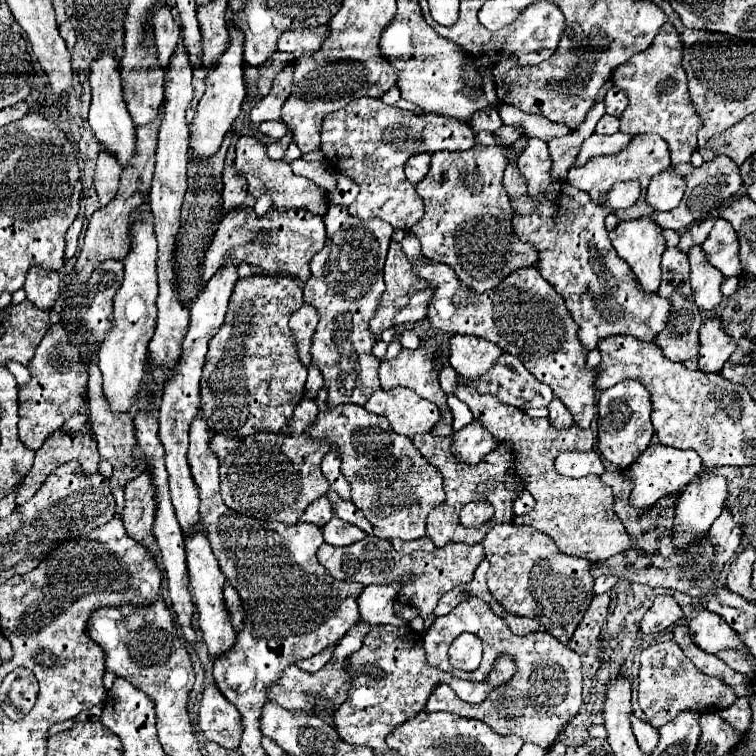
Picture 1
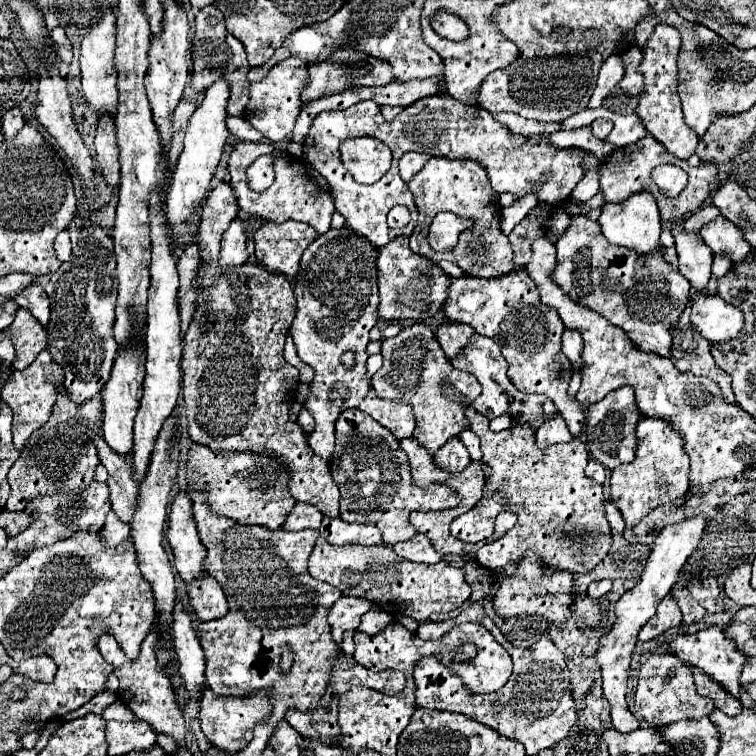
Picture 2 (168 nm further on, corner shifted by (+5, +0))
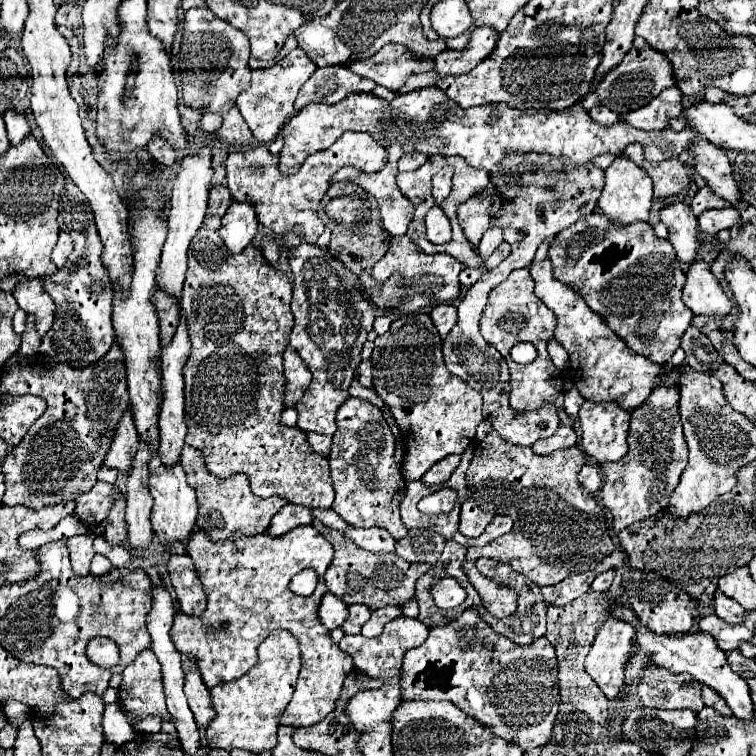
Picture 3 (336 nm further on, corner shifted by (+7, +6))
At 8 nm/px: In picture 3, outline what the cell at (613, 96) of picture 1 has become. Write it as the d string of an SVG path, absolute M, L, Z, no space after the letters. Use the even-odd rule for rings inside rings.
M636 36L630 52L624 56L620 66L616 66L616 70L610 70L602 78L602 82L594 88L594 92L598 94L602 106L608 106L610 110L614 110L618 114L626 114L628 110L636 110L640 106L646 106L664 88L674 86L674 82L676 80L674 80L674 74L672 74L672 66L666 60L666 56L648 48L648 44L640 36Z

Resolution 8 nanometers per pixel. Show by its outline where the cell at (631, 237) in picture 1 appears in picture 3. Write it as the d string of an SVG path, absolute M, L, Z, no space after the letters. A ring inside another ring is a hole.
M618 156L610 168L606 170L606 186L602 190L602 196L598 200L600 212L618 226L628 226L632 222L648 222L650 220L650 206L652 206L652 180L644 170L640 170L634 162L628 162L628 158Z

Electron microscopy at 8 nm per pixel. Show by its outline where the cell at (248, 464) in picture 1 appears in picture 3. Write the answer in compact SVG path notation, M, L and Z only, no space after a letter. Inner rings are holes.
M188 444L182 448L180 466L184 468L188 484L196 490L196 496L198 496L196 526L206 530L210 534L210 538L214 538L214 540L224 540L234 532L242 532L248 536L264 534L270 526L272 516L286 504L286 500L280 496L260 498L260 496L252 494L246 474L232 474L230 478L224 478L224 480L216 478L212 472L208 472L208 468L204 464L204 454L198 448L192 448Z

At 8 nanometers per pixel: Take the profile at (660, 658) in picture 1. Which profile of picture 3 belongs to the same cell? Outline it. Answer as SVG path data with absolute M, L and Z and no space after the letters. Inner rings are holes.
M656 664L644 668L638 682L638 696L644 706L660 710L690 708L700 712L704 708L700 698L700 682L696 682L690 674L672 674Z

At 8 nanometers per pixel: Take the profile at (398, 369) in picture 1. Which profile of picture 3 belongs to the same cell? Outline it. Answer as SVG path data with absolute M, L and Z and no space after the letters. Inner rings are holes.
M408 314L392 322L390 330L374 340L372 376L376 394L390 406L390 412L400 428L406 458L402 462L404 478L422 478L424 472L448 454L462 454L476 434L476 426L484 420L480 392L470 388L462 378L448 372L442 360L442 338L428 314Z

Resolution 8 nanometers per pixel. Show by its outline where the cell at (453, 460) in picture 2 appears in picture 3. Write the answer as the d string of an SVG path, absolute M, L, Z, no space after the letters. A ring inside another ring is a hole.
M452 454L448 458L442 458L440 462L436 462L432 466L432 470L428 470L424 476L422 476L422 482L426 482L428 486L432 484L442 484L450 478L450 474L456 470L456 466L460 464L460 456L458 454Z

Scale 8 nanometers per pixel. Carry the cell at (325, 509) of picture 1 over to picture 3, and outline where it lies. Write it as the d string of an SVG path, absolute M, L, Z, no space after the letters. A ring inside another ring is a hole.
M286 504L282 506L276 516L272 518L270 522L270 528L266 534L272 534L272 536L280 536L296 526L302 526L302 524L312 524L314 516L312 516L312 510L306 508L306 506L298 506L298 504Z

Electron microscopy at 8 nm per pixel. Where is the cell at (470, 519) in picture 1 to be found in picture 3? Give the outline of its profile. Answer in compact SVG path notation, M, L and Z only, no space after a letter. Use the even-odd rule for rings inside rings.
M496 432L488 434L474 450L466 472L468 494L462 502L460 520L492 520L496 514L506 514L514 520L514 528L484 548L468 548L467 553L478 556L472 560L484 556L510 564L512 570L538 586L594 570L614 550L614 544L604 510L578 484L578 472L584 462L586 458L578 446L538 456L528 446L504 442Z

